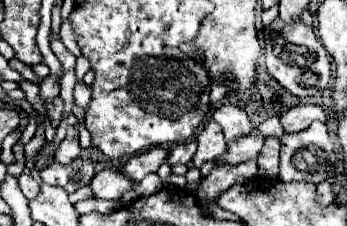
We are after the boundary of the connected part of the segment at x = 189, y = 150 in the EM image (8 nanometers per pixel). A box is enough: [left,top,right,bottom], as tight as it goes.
[166,141,196,165]

